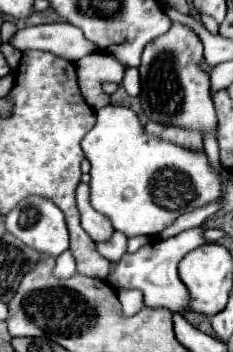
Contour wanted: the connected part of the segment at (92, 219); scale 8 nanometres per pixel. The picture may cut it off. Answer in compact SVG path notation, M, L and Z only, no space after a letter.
M80 183L78 191L76 191L76 201L78 201L78 211L82 215L82 227L84 231L92 237L94 243L104 243L112 237L114 229L108 223L108 219L104 219L104 215L100 215L98 211L94 211L94 207L90 205L90 187Z

